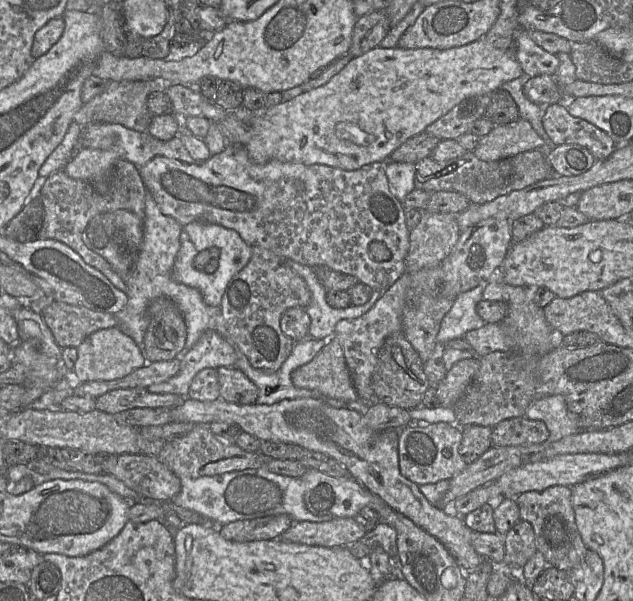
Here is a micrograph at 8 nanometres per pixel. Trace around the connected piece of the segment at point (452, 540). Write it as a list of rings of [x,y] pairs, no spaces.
[[[312,397],[284,399],[272,405],[237,405],[222,399],[202,402],[185,398],[173,409],[172,421],[208,426],[215,422],[236,424],[243,432],[261,441],[291,443],[313,452],[324,453],[339,461],[349,475],[372,494],[439,540],[466,573],[485,562],[475,551],[471,542],[472,530],[466,526],[463,518],[432,505],[421,493],[419,486],[401,474],[399,430],[375,433],[365,424],[364,415],[359,411],[333,407],[321,398]]]

